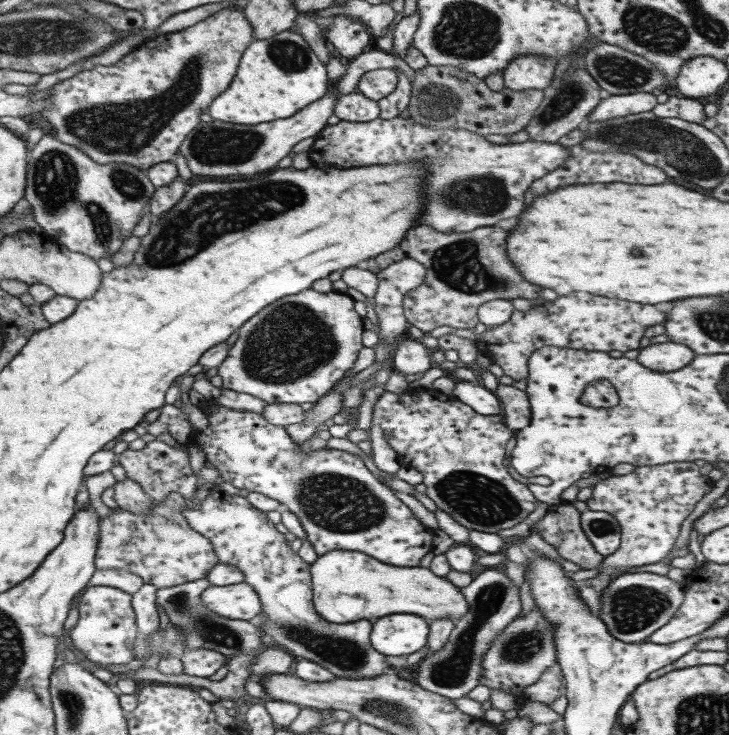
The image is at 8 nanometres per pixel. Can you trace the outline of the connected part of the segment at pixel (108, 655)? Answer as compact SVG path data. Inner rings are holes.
M90 586L81 592L77 609L78 624L70 630L70 640L78 652L82 652L90 662L100 666L126 664L134 660L134 641L138 628L135 624L136 614L131 594L112 586Z

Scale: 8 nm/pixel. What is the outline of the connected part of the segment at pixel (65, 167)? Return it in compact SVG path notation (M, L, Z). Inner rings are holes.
M53 133L44 134L30 152L26 173L25 198L32 206L32 216L45 234L51 235L72 252L80 252L95 261L112 258L126 238L132 236L136 224L146 212L155 192L155 186L146 171L138 170L130 164L98 164L78 151L78 148L54 140Z

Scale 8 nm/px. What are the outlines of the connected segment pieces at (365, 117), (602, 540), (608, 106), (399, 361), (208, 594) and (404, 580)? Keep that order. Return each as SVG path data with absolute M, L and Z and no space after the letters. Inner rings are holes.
M358 92L340 95L334 105L334 116L346 122L363 123L376 120L380 113L378 101L370 100Z
M586 509L581 513L581 527L603 557L616 552L621 545L621 526L608 512Z
M649 92L636 94L605 95L588 115L588 122L604 122L610 118L624 118L629 114L651 111L656 106L656 95Z
M404 336L394 347L394 357L391 362L395 372L404 375L426 373L431 366L432 360L426 349L418 340Z
M246 581L226 586L209 586L200 597L210 611L234 620L252 620L262 612L258 593Z
M334 550L318 556L314 563L310 564L313 610L325 622L333 624L354 623L356 620L375 620L388 615L414 614L422 616L426 622L448 618L456 624L466 612L468 612L468 601L464 597L460 587L456 587L446 577L436 576L429 568L399 567L384 564L380 560L372 558L363 552Z

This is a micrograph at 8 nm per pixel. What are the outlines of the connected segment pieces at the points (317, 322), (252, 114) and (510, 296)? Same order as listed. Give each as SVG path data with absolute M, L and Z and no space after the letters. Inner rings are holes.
M312 287L279 298L252 316L238 329L238 339L229 349L228 357L218 368L222 387L243 394L250 394L268 404L315 403L325 396L351 370L364 348L362 332L363 318L354 311L355 300L345 293L332 290L317 292Z
M291 30L272 38L253 40L243 52L235 76L222 96L217 96L208 107L214 120L254 126L276 118L290 118L328 92L326 64L318 60L302 34Z
M418 225L406 231L406 237L402 237L398 246L386 251L381 255L360 264L373 273L380 272L383 268L395 262L411 258L422 263L427 270L424 282L406 293L404 299L404 314L409 326L416 326L422 332L429 333L438 326L450 326L450 328L469 328L472 329L480 322L478 320L478 307L490 300L513 300L514 298L528 298L528 300L539 301L540 288L534 288L512 264L508 258L506 250L506 238L508 232L500 226L476 227L470 232L436 232L434 228Z

